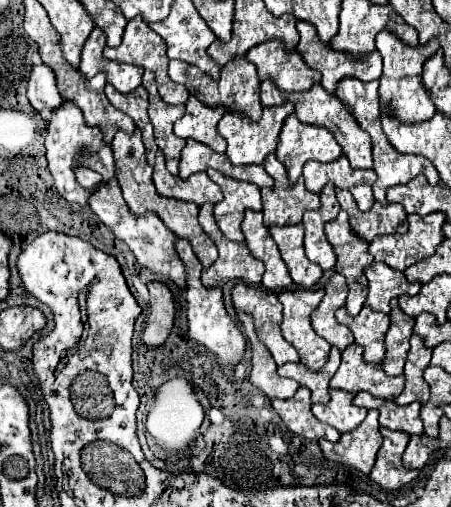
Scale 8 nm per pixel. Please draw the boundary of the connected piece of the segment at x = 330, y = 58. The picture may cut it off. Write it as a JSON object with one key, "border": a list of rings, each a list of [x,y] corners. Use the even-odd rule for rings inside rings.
{"border":[[[297,21],[297,31],[301,35],[297,49],[311,69],[321,71],[323,87],[327,89],[327,93],[335,93],[335,85],[343,77],[365,79],[381,75],[383,59],[377,51],[363,57],[363,61],[355,61],[355,57],[347,57],[347,53],[335,53],[335,49],[331,49],[329,45],[323,45],[323,41],[317,39],[315,27],[307,25],[307,21]]]}

